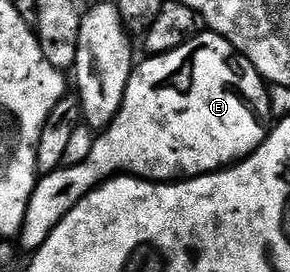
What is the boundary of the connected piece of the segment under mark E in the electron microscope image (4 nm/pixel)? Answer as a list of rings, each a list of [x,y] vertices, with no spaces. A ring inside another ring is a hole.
[[[205,31],[199,33],[194,39],[190,39],[190,43],[186,43],[174,51],[170,51],[169,53],[158,53],[144,60],[148,61],[142,62],[141,65],[139,62],[139,64],[133,68],[132,78],[128,80],[128,86],[124,92],[122,107],[118,111],[118,115],[113,119],[111,125],[97,136],[94,147],[90,147],[90,155],[87,159],[77,165],[64,165],[61,168],[55,169],[52,173],[43,174],[43,176],[37,180],[34,191],[30,195],[30,203],[26,207],[26,219],[22,223],[22,227],[18,234],[19,248],[23,250],[23,252],[25,249],[25,254],[31,255],[35,253],[37,249],[40,249],[42,243],[46,243],[46,239],[50,239],[50,235],[54,231],[56,224],[58,224],[85,195],[97,189],[99,185],[104,184],[104,182],[112,180],[112,178],[117,175],[131,175],[140,178],[142,181],[155,181],[157,183],[175,183],[181,179],[190,177],[203,177],[210,173],[218,173],[222,169],[227,169],[235,165],[237,161],[244,160],[245,157],[253,153],[261,143],[267,139],[270,126],[274,121],[269,86],[266,84],[264,78],[261,77],[260,72],[252,66],[250,59],[248,57],[243,57],[243,55],[224,37],[220,37],[211,31]]]

